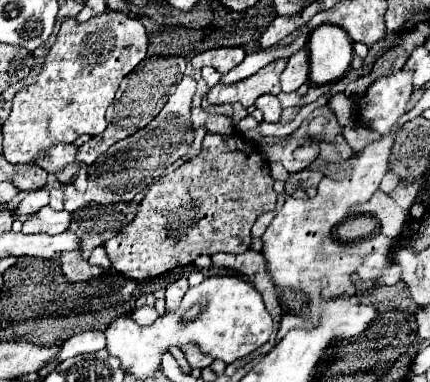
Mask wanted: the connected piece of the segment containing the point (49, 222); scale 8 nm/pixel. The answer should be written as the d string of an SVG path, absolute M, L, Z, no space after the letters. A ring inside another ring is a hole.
M45 206L39 212L35 212L33 216L27 216L21 232L23 234L37 234L37 232L61 234L61 232L69 230L71 222L73 222L73 214L69 214L65 210L55 212L49 206Z

